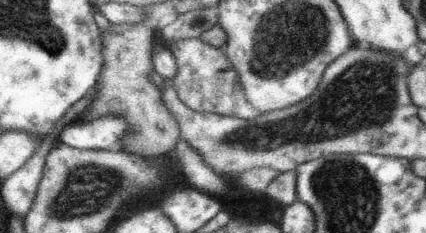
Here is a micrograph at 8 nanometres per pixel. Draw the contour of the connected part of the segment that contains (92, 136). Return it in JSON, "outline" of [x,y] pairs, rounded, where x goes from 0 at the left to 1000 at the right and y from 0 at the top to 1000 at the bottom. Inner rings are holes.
{"outline":[[[239,506],[216,532],[164,532],[150,567],[150,609],[183,635],[263,635],[282,644],[282,584],[291,584],[296,532],[282,506]]]}

